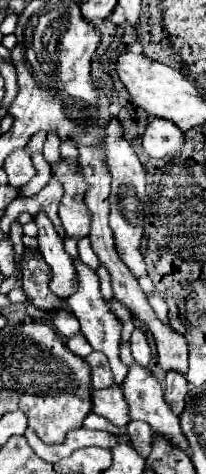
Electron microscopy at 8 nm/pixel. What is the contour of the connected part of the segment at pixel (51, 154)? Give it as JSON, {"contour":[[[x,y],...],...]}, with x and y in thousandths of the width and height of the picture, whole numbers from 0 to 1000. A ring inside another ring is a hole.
{"contour":[[[228,281],[228,297],[218,297],[218,310],[209,310],[209,327],[218,327],[218,335],[238,344],[257,344],[257,340],[286,335],[286,306],[296,306],[296,297],[286,297],[277,281]]]}

